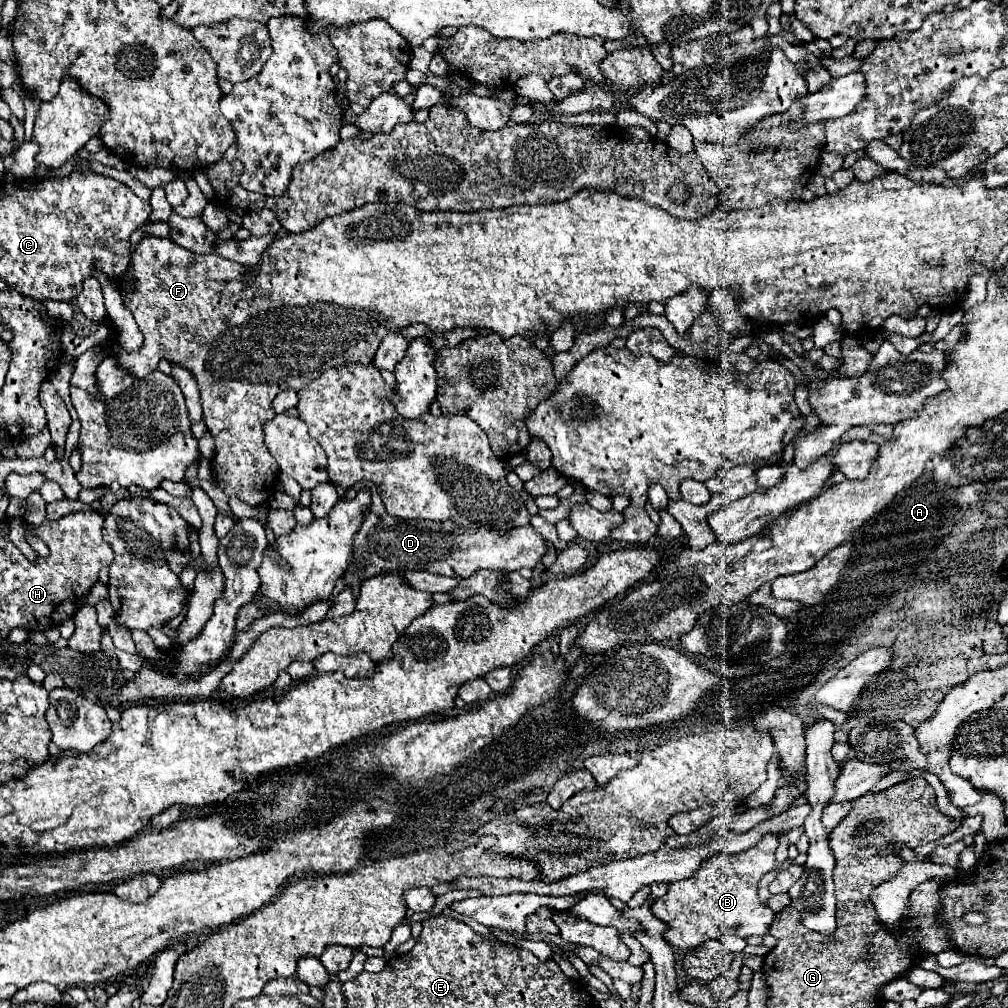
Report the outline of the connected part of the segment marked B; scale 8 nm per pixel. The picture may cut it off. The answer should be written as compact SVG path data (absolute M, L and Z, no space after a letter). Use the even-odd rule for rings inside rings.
M764 835L756 847L740 855L714 855L706 859L690 879L670 883L666 895L656 899L650 907L652 913L668 925L666 941L672 947L688 951L722 935L738 935L744 939L750 935L766 935L774 913L758 901L756 887L762 875L774 869L776 847L778 839L774 835Z

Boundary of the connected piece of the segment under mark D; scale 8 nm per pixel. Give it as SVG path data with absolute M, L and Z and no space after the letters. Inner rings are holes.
M374 489L372 509L364 521L364 529L356 535L356 555L364 559L354 573L344 577L344 585L358 593L362 581L382 573L404 573L404 571L432 571L440 575L470 577L476 569L490 571L518 571L522 567L536 567L546 553L546 541L534 531L534 527L518 527L504 535L484 527L460 527L456 523L428 523L422 519L406 521L386 513L384 503ZM368 565L376 565L366 569ZM362 569L362 571L360 571Z

